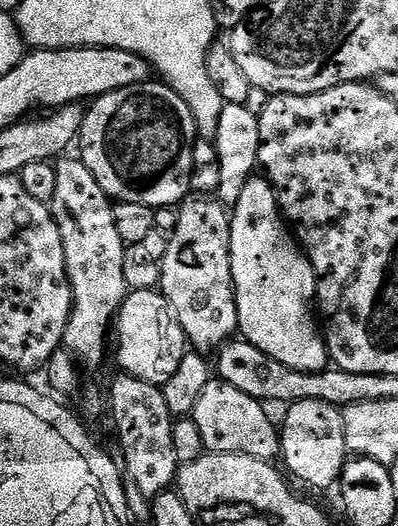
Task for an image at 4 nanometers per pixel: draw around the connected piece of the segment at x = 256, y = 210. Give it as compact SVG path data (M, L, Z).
M264 177L248 178L230 211L230 277L234 282L241 338L288 369L327 370L325 338L314 332L316 315L312 304L316 299L318 276L279 211L278 199Z

